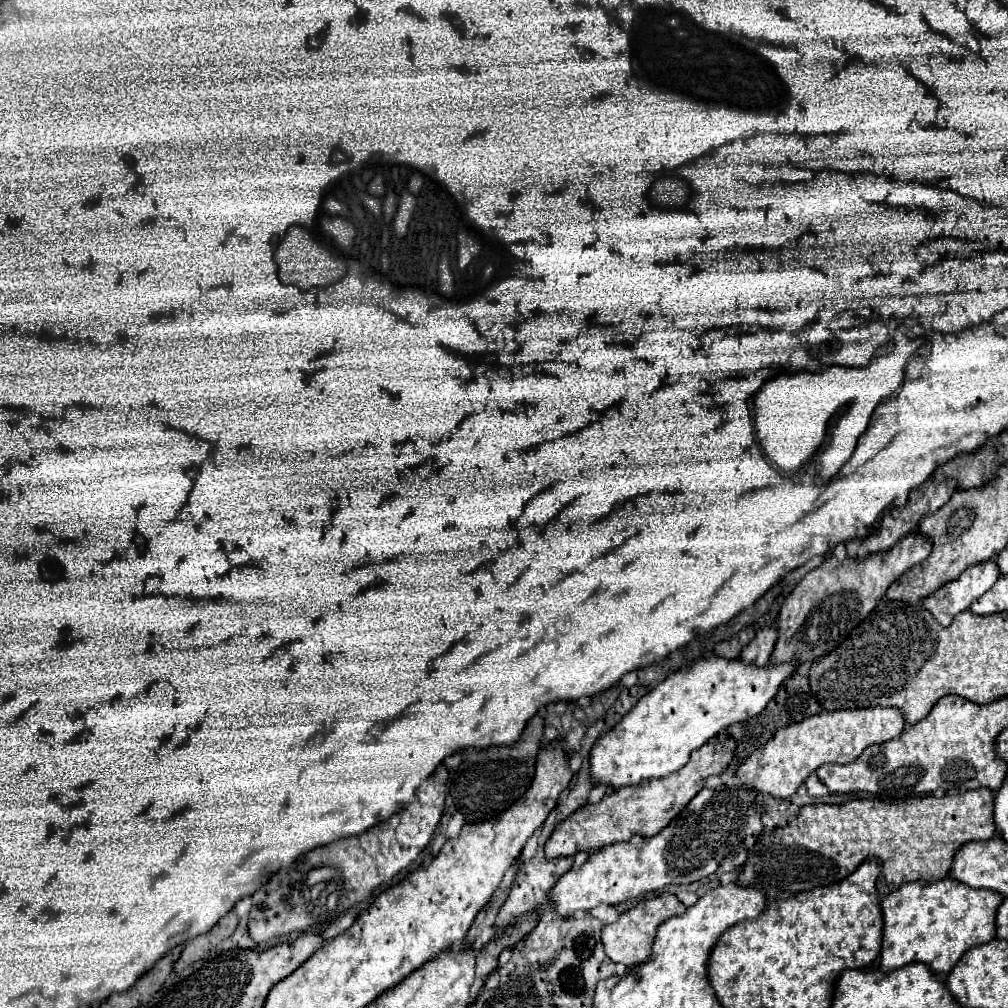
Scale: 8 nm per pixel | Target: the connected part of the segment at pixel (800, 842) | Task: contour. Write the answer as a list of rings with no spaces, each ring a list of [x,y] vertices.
[[[980,788],[958,796],[924,796],[900,804],[854,798],[844,804],[802,806],[790,824],[758,838],[736,882],[762,888],[770,902],[778,902],[796,892],[836,884],[848,878],[870,856],[882,860],[880,894],[884,896],[906,882],[944,880],[960,846],[994,836],[992,800],[992,790]]]

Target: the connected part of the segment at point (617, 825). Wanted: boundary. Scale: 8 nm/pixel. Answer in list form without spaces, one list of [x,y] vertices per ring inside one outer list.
[[[718,734],[702,748],[692,752],[690,762],[668,778],[656,778],[656,782],[644,782],[644,786],[628,786],[628,790],[614,790],[606,794],[598,804],[586,804],[578,808],[570,818],[556,826],[546,842],[546,856],[572,856],[582,850],[600,850],[614,842],[628,842],[634,834],[654,836],[704,788],[708,776],[722,774],[732,762],[736,752],[736,740],[728,734]]]

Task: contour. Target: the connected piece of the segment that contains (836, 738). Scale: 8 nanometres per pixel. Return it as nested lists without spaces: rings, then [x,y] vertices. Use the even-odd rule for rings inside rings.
[[[848,708],[838,712],[822,712],[798,724],[778,728],[776,734],[762,748],[742,760],[736,776],[742,780],[744,786],[754,788],[762,794],[788,798],[796,794],[800,784],[822,764],[848,764],[856,760],[858,754],[870,744],[898,738],[904,726],[906,722],[900,708]]]

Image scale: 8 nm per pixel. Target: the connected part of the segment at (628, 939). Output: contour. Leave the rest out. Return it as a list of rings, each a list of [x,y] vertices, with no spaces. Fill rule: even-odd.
[[[664,892],[664,894],[656,896],[656,898],[648,898],[648,900],[640,902],[636,908],[626,910],[624,914],[620,914],[620,918],[616,922],[606,924],[602,928],[602,942],[604,942],[604,950],[606,950],[608,958],[612,962],[620,962],[620,964],[624,964],[628,968],[646,962],[650,958],[650,954],[652,954],[652,942],[654,942],[658,926],[662,922],[666,922],[668,918],[684,914],[684,912],[686,912],[686,906],[670,892]]]

